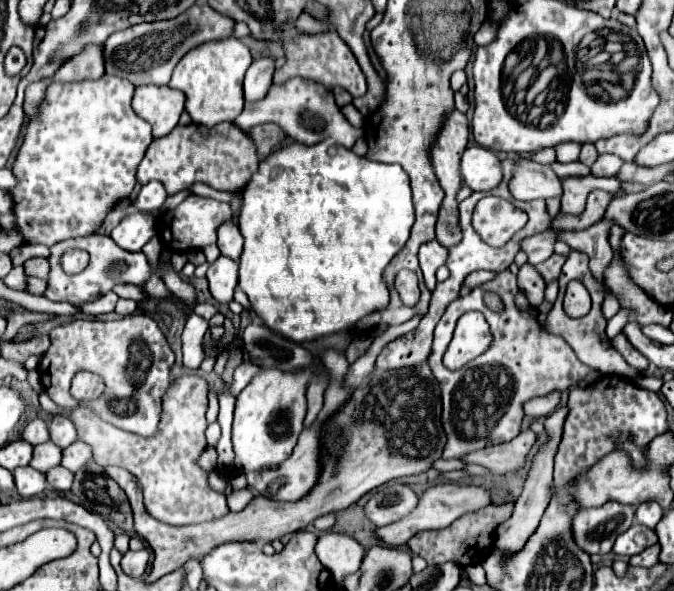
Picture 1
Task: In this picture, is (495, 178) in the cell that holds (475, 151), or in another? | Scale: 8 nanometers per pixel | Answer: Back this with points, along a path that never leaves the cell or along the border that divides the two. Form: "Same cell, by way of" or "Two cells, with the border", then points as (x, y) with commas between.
Same cell, by way of (482, 164)

